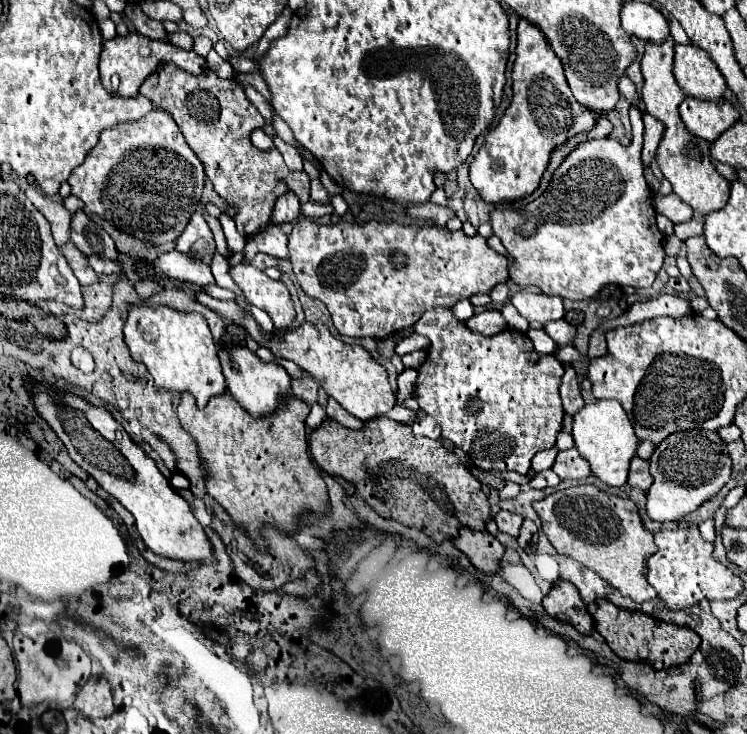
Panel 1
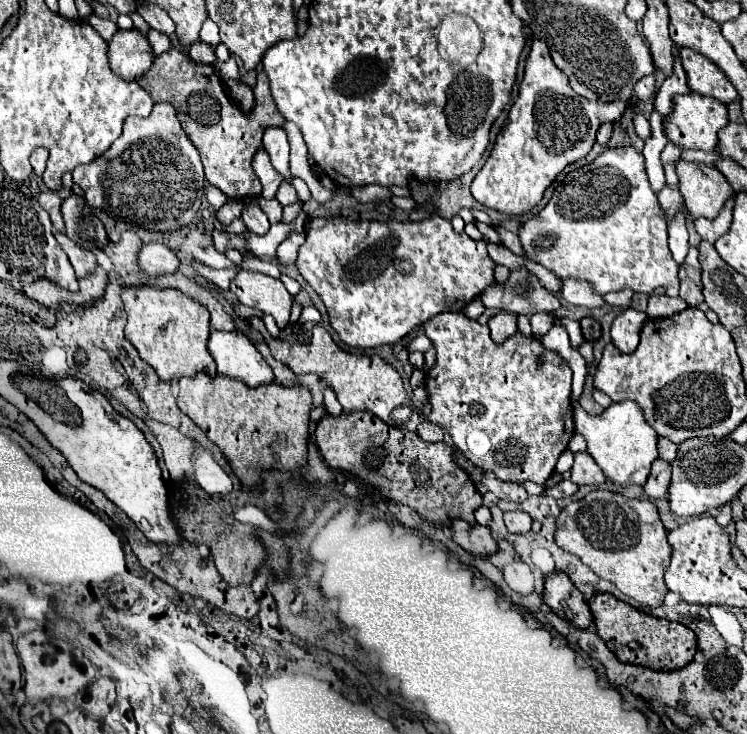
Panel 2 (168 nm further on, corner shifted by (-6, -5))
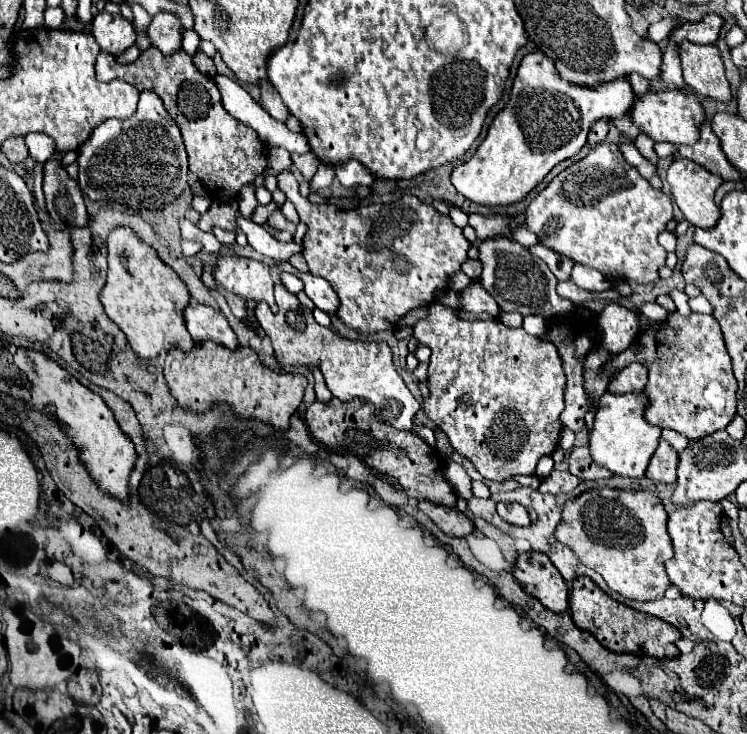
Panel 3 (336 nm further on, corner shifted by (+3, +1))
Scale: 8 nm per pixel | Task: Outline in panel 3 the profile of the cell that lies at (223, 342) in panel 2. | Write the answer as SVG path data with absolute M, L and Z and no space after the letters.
M189 304L183 310L183 318L185 318L185 326L195 342L209 338L227 348L237 346L237 336L233 334L227 318L219 310L205 306L205 304L197 304L197 306Z

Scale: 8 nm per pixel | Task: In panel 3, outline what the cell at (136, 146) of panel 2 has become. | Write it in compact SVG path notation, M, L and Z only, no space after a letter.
M149 90L141 92L131 118L105 120L79 152L79 186L91 200L119 202L133 210L159 210L173 202L187 186L187 152L179 126L163 108L161 98Z

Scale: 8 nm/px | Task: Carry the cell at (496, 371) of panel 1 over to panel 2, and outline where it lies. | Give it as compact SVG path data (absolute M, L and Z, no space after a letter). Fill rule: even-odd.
M440 312L438 316L430 318L426 324L424 324L424 330L426 330L426 336L432 340L434 348L436 348L436 364L426 372L426 392L428 392L428 400L432 404L432 412L428 416L430 422L442 426L444 430L448 430L448 434L452 436L454 440L454 446L480 470L484 472L492 472L498 480L504 480L504 482L536 482L536 484L544 484L554 466L556 466L556 460L558 456L566 450L570 438L574 436L574 422L572 422L572 406L570 406L570 388L572 388L572 370L568 368L568 364L554 352L546 350L538 338L534 336L522 336L520 332L516 332L514 336L510 336L504 344L494 344L490 340L490 332L488 332L488 326L482 326L480 322L476 320L470 320L464 312ZM542 358L542 364L536 366L536 360Z

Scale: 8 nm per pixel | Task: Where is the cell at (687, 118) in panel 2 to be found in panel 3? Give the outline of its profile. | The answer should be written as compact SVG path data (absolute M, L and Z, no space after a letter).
M659 90L647 92L635 100L631 108L631 122L639 126L639 130L651 136L655 142L671 142L675 146L697 142L699 124L705 120L705 112L701 100L693 96L693 92L685 90Z

